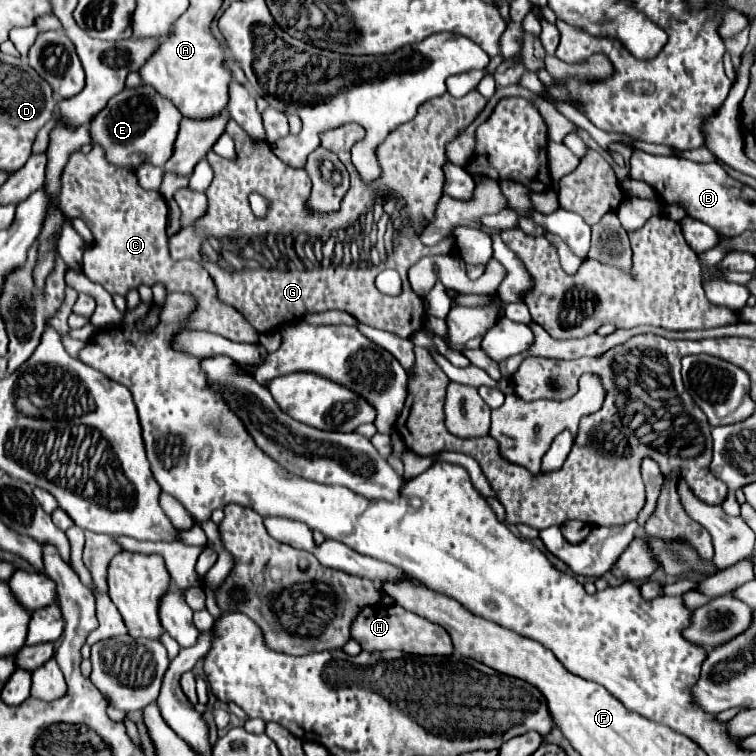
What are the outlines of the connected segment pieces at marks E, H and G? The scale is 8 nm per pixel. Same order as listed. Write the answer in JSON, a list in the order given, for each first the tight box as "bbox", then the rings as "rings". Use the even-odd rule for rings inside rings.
[{"bbox":[91,85,181,169],"rings":[[[139,85],[135,89],[123,89],[107,103],[101,115],[91,123],[91,135],[93,141],[105,149],[111,163],[133,169],[141,163],[165,165],[173,155],[173,143],[181,119],[181,111],[169,99],[157,93],[151,85]]]},{"bbox":[353,605,453,655],"rings":[[[377,605],[377,607],[365,607],[361,615],[353,623],[353,639],[361,643],[363,651],[384,651],[399,649],[409,651],[413,655],[451,655],[453,643],[449,639],[449,633],[443,627],[437,627],[429,623],[427,619],[421,619],[419,615],[413,615],[411,611],[405,611],[401,605]]]},{"bbox":[169,91,487,338],"rings":[[[471,91],[463,99],[443,93],[419,105],[417,115],[393,129],[377,147],[377,159],[381,159],[381,169],[385,171],[381,183],[377,183],[377,191],[365,191],[365,187],[361,187],[361,179],[349,155],[349,147],[365,137],[365,129],[357,123],[347,123],[327,131],[331,141],[339,141],[345,167],[353,173],[351,187],[341,199],[341,209],[333,215],[311,215],[305,203],[310,197],[312,182],[305,169],[285,165],[267,145],[255,145],[231,119],[227,133],[237,145],[237,161],[227,161],[213,151],[207,153],[207,161],[215,173],[207,189],[209,215],[205,215],[197,227],[189,227],[189,231],[181,231],[169,239],[171,257],[203,259],[201,245],[209,237],[263,239],[275,235],[275,243],[265,243],[269,251],[265,251],[261,263],[251,261],[251,265],[241,267],[241,271],[205,263],[217,283],[221,299],[233,305],[259,333],[275,331],[307,313],[341,309],[365,325],[409,338],[415,330],[422,329],[422,323],[417,323],[421,319],[421,297],[411,291],[407,271],[423,257],[423,249],[425,255],[431,255],[431,247],[419,243],[419,233],[423,231],[423,221],[433,219],[433,207],[443,195],[445,175],[441,165],[447,161],[445,145],[479,115],[485,103],[487,99],[479,91]],[[253,191],[271,201],[267,219],[257,219],[251,213],[247,195]],[[385,269],[397,269],[401,273],[401,295],[381,295],[375,287],[375,275]]]}]

